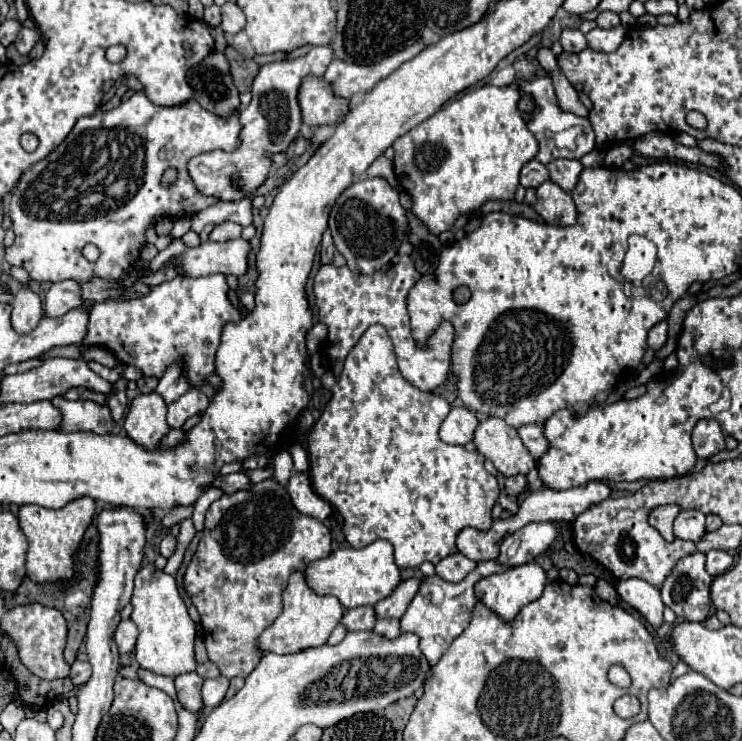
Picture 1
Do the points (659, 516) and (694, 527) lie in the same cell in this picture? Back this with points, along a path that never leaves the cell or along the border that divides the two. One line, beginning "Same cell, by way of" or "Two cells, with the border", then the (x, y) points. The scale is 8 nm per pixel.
Two cells, with the border (675, 538), (673, 532), (674, 519), (676, 519), (678, 513), (680, 513), (681, 510)

